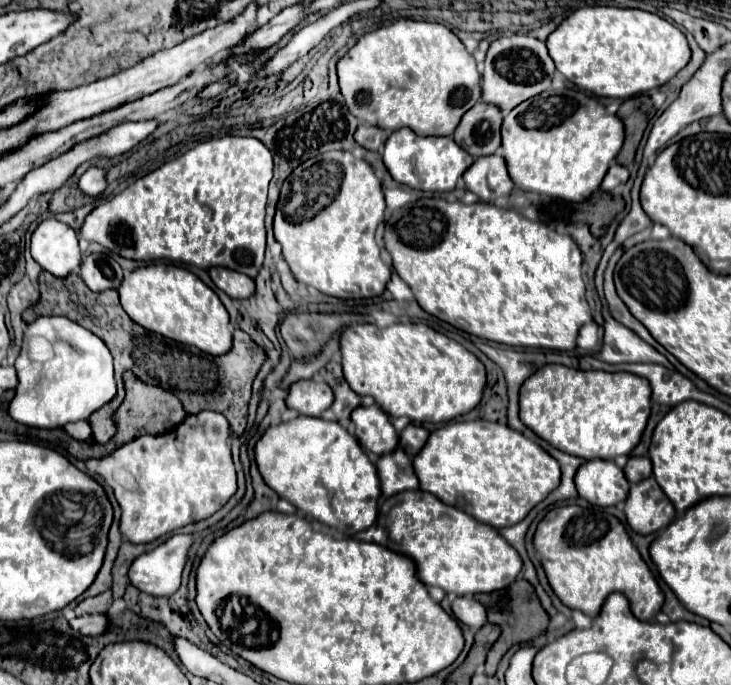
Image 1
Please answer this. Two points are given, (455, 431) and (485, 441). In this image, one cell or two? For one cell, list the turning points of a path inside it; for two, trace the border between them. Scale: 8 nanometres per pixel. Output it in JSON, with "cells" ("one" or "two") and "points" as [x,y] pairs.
{"cells":"one","points":[[478,431]]}

